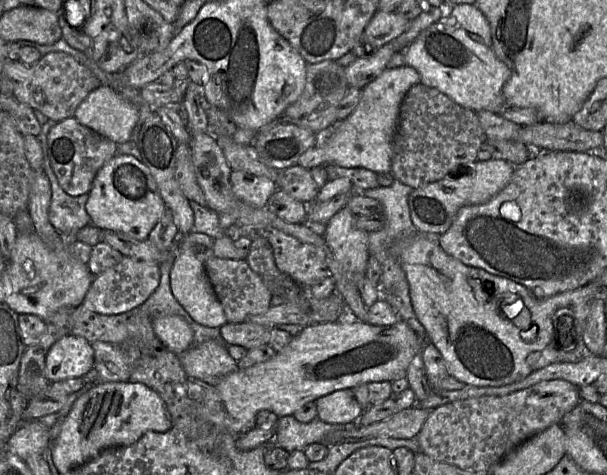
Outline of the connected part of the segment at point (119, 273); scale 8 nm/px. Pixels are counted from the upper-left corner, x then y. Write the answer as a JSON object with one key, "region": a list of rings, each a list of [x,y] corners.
{"region":[[[123,256],[116,265],[94,276],[83,305],[102,315],[118,315],[145,303],[160,283],[160,267],[156,263]]]}

